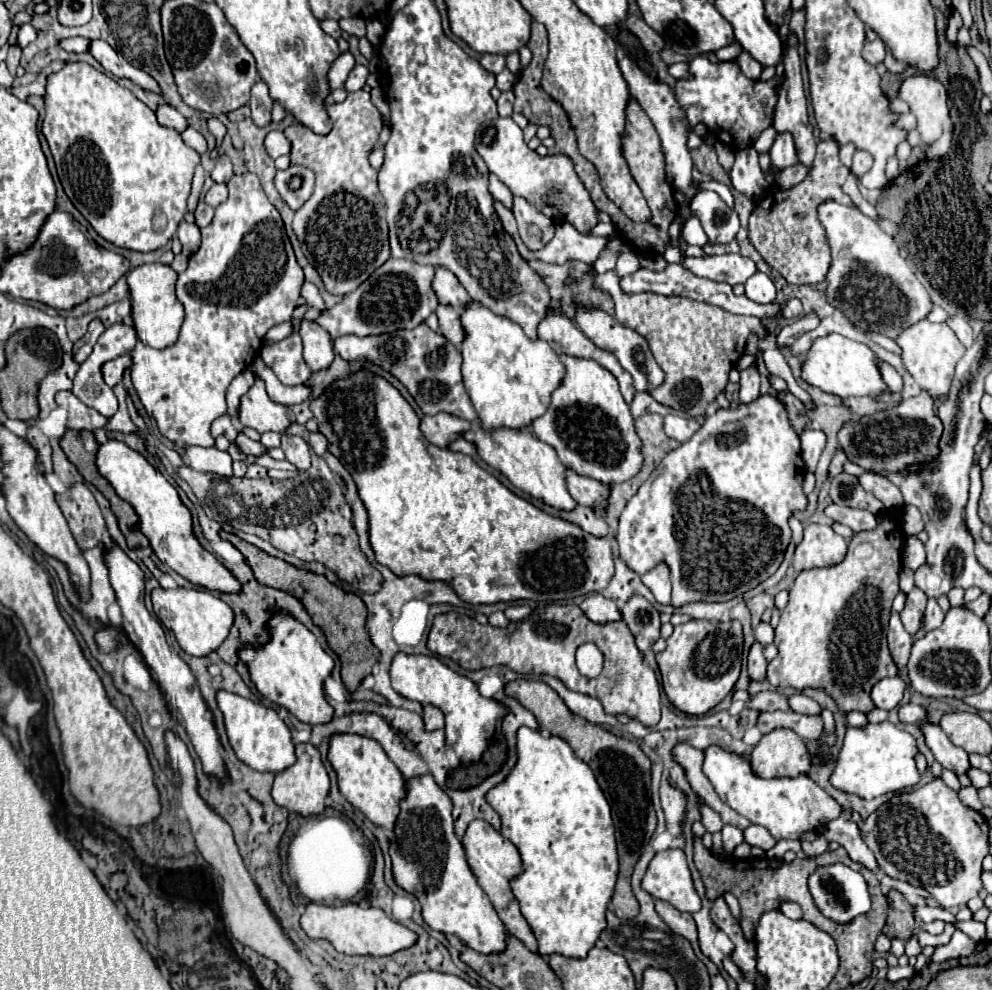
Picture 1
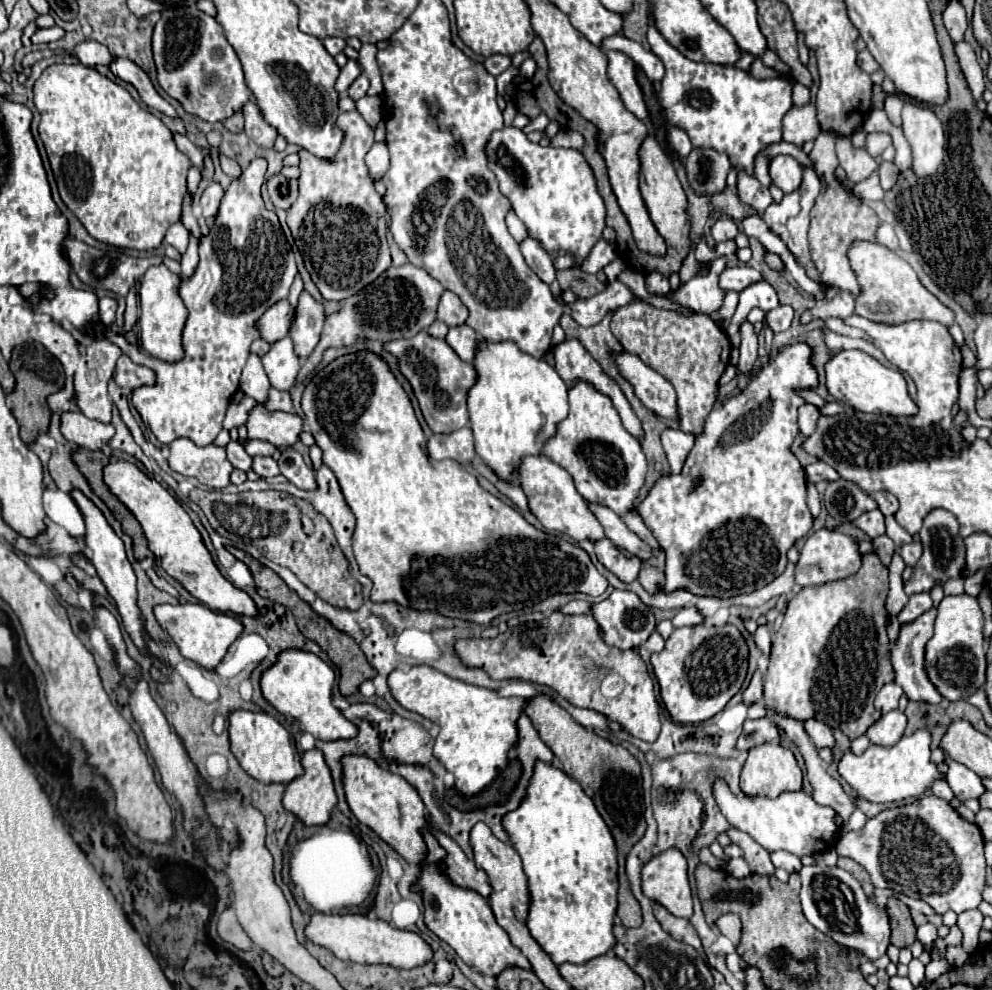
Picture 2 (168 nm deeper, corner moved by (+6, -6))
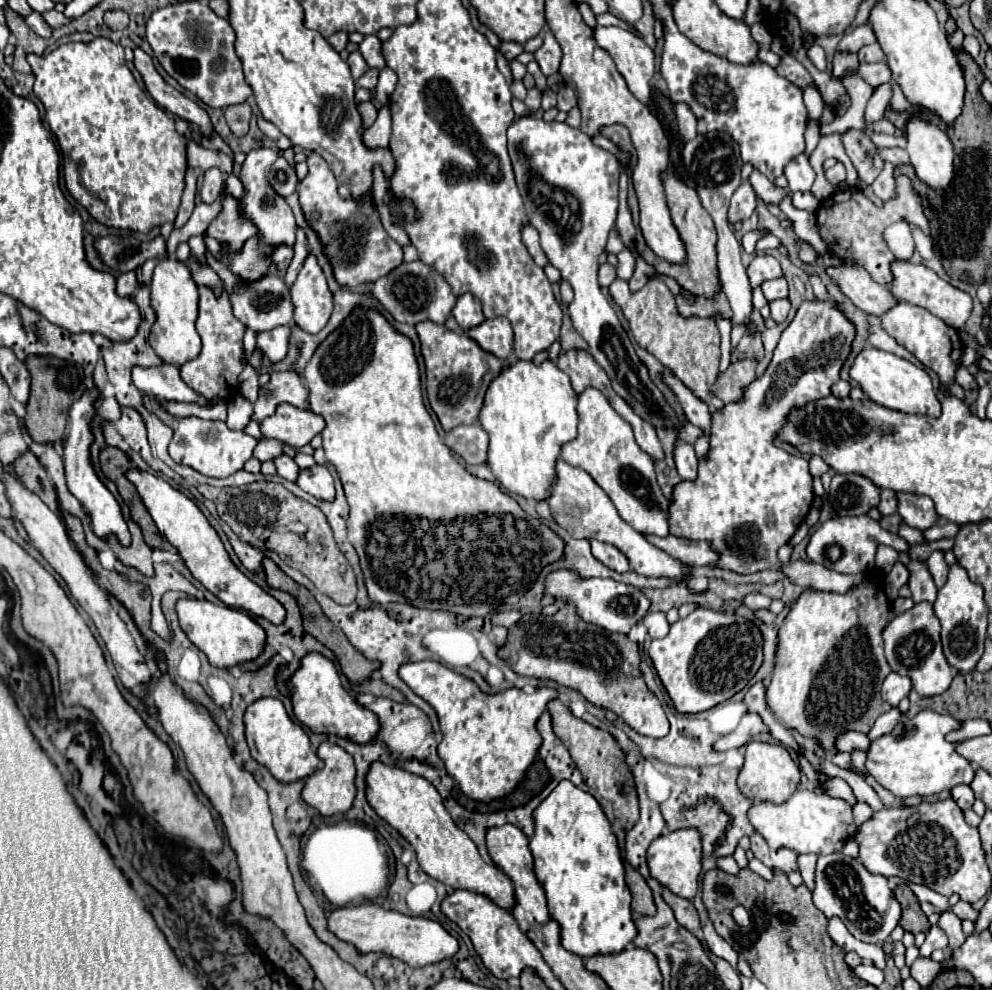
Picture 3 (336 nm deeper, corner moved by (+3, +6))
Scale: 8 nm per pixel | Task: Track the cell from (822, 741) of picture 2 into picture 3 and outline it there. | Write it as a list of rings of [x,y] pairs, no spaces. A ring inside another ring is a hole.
[[[845,731],[845,733],[839,733],[837,735],[837,749],[839,751],[847,751],[851,753],[853,749],[863,749],[867,751],[869,749],[869,737],[865,733],[857,733],[857,731]]]

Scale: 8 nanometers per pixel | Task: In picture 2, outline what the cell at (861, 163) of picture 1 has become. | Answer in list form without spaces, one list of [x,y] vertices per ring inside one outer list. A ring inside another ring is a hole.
[[[838,135],[836,153],[840,167],[846,171],[846,177],[852,183],[860,183],[868,179],[878,169],[878,161],[872,155],[868,155],[866,149],[856,149],[852,145],[850,135]]]

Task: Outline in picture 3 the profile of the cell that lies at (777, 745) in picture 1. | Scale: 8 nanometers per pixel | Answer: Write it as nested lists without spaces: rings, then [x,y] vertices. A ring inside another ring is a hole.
[[[751,741],[747,745],[745,763],[737,779],[739,789],[745,797],[753,801],[771,801],[771,803],[783,803],[787,801],[799,787],[799,765],[793,761],[789,751],[783,745],[775,743],[761,743]]]

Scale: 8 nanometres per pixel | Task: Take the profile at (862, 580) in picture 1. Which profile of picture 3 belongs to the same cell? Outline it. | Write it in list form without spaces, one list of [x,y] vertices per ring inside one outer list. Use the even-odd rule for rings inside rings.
[[[879,571],[863,573],[863,579],[853,585],[849,593],[803,591],[779,627],[775,669],[767,685],[767,705],[775,717],[785,727],[797,729],[803,737],[817,739],[829,755],[835,753],[833,743],[837,733],[849,729],[869,733],[875,719],[891,709],[891,705],[881,699],[881,683],[891,673],[891,667],[883,655],[883,629],[893,617],[891,601],[885,593],[883,573]]]

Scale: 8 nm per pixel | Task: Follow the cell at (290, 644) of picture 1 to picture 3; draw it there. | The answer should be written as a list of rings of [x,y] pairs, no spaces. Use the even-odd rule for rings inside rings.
[[[307,653],[301,657],[299,669],[289,677],[287,687],[291,691],[293,701],[293,713],[295,717],[307,725],[313,733],[325,733],[325,735],[337,735],[355,743],[369,743],[377,731],[377,715],[365,707],[361,707],[343,687],[339,679],[339,671],[335,663],[321,653]]]

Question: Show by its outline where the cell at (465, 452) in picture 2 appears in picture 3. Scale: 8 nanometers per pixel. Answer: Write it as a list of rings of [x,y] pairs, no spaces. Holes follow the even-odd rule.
[[[475,421],[473,425],[457,425],[445,433],[445,445],[461,455],[467,465],[479,465],[487,461],[489,437],[483,427]]]

